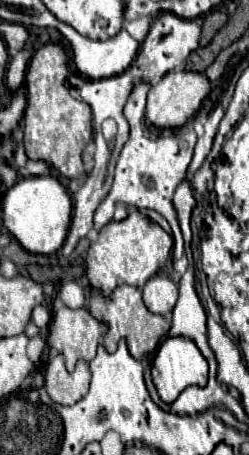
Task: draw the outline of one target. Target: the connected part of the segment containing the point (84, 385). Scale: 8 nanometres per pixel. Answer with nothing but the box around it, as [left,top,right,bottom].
[46,354,90,406]

